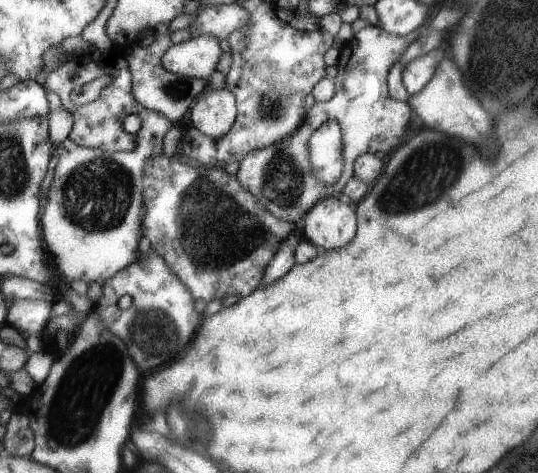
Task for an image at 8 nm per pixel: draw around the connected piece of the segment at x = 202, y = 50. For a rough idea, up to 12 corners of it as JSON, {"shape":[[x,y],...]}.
{"shape":[[201,35],[163,51],[160,65],[174,74],[207,80],[221,52]]}

